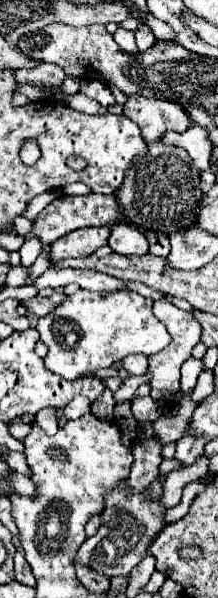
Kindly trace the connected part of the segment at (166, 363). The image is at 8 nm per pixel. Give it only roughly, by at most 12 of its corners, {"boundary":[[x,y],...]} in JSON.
{"boundary":[[170,301],[154,315],[172,341],[148,357],[150,397],[180,391],[180,367],[200,343],[202,325]]}

